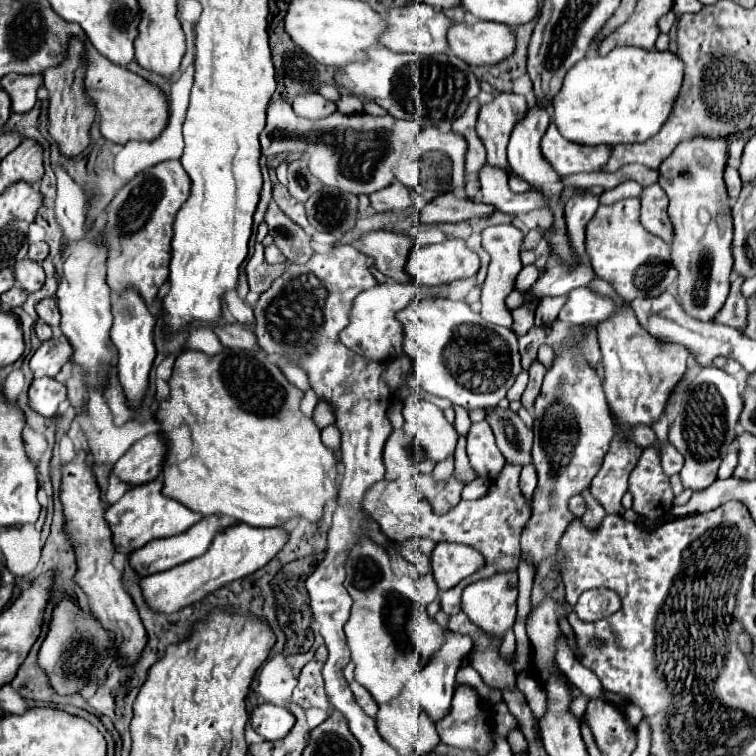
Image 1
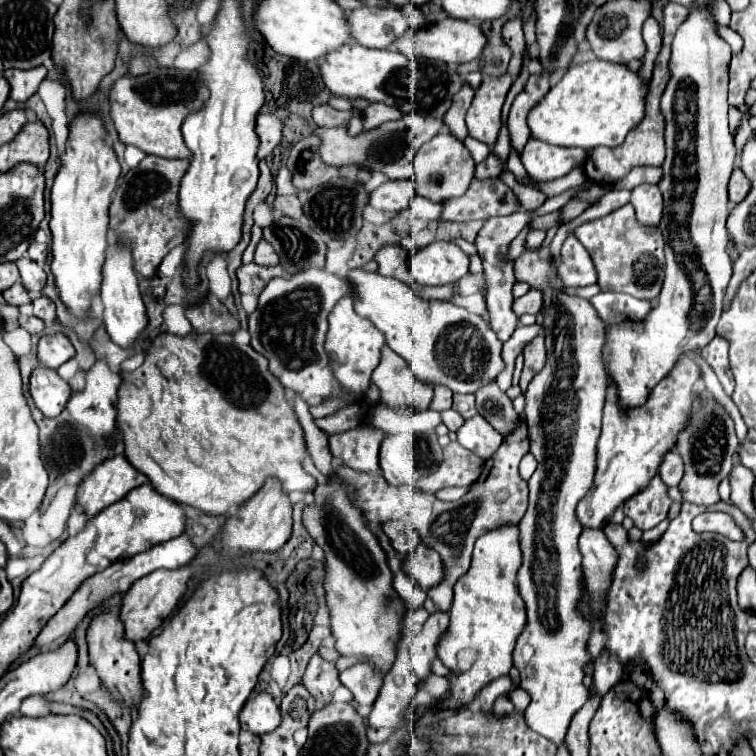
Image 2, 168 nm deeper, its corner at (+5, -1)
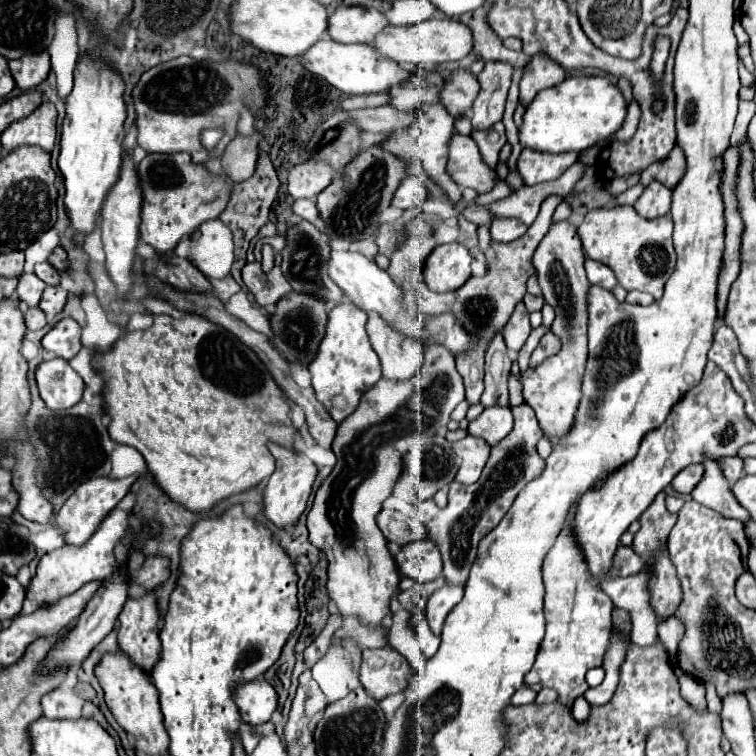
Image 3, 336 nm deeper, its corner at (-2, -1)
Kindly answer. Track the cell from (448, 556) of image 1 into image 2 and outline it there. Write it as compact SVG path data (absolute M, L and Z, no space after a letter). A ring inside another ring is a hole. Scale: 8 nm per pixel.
M418 544L414 552L404 558L404 572L428 590L442 580L442 560L436 550L430 550L426 544Z

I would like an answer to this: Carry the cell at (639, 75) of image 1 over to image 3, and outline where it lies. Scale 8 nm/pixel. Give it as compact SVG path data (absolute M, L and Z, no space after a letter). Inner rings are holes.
M579 74L565 78L561 84L541 90L537 94L523 116L519 140L523 148L533 148L541 152L581 152L621 130L625 118L627 100L623 100L617 84L613 84L607 76Z

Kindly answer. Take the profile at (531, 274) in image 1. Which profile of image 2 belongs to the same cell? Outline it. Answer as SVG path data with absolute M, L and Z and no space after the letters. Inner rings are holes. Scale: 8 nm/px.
M526 250L522 256L518 256L514 260L514 274L516 274L516 280L518 282L526 282L530 284L532 288L540 290L542 292L542 298L544 298L544 304L542 304L542 310L544 310L544 334L546 334L546 350L548 350L548 360L546 360L546 366L532 378L532 382L528 384L526 392L524 392L524 398L526 398L526 418L528 418L528 432L530 432L530 452L536 456L538 460L538 468L536 472L532 474L532 478L528 480L530 484L530 506L524 514L524 518L520 520L520 540L522 540L522 556L524 556L524 562L520 566L520 572L518 572L518 584L520 584L520 594L526 602L526 612L528 612L528 624L524 628L524 632L520 634L518 638L518 644L516 644L516 650L514 650L514 666L518 668L520 672L520 688L524 688L530 696L532 696L532 702L530 706L526 708L524 716L526 716L526 724L546 736L548 740L552 740L556 746L560 746L564 742L564 736L566 736L566 730L570 726L570 720L572 716L582 708L582 704L588 700L588 688L582 686L582 678L584 678L584 668L590 664L590 654L586 654L586 642L590 640L590 622L582 616L582 612L578 610L578 604L582 602L582 594L584 594L584 588L582 588L582 568L580 568L580 550L578 550L578 538L580 538L580 532L582 532L582 524L578 522L576 518L576 504L584 498L584 494L590 490L592 486L592 480L594 480L594 470L596 470L596 442L600 438L600 422L602 422L602 408L604 408L604 400L606 400L606 388L608 388L608 374L604 370L604 364L602 364L602 340L604 340L604 322L602 318L598 318L598 312L594 310L594 306L590 306L590 302L586 298L578 298L578 296L568 296L564 294L564 286L558 278L558 264L554 260L554 256L546 250Z

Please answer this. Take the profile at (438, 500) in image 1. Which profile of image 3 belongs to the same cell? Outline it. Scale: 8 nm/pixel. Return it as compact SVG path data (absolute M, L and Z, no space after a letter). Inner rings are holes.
M467 434L463 440L453 442L453 450L455 450L457 458L461 460L455 482L459 482L463 486L469 486L469 484L477 482L483 466L489 460L489 452L491 452L489 444L481 438L473 438L473 436Z

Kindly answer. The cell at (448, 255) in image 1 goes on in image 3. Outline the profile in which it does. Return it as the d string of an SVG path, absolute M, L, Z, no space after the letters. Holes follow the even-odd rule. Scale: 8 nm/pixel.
M459 242L437 246L425 262L425 282L433 292L457 290L471 276L471 262L469 250Z

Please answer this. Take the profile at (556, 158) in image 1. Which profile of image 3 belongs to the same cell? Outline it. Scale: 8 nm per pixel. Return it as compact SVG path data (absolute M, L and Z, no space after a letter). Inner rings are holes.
M523 148L517 162L517 170L529 186L557 180L569 166L577 162L577 156L579 154L545 154L533 148Z

